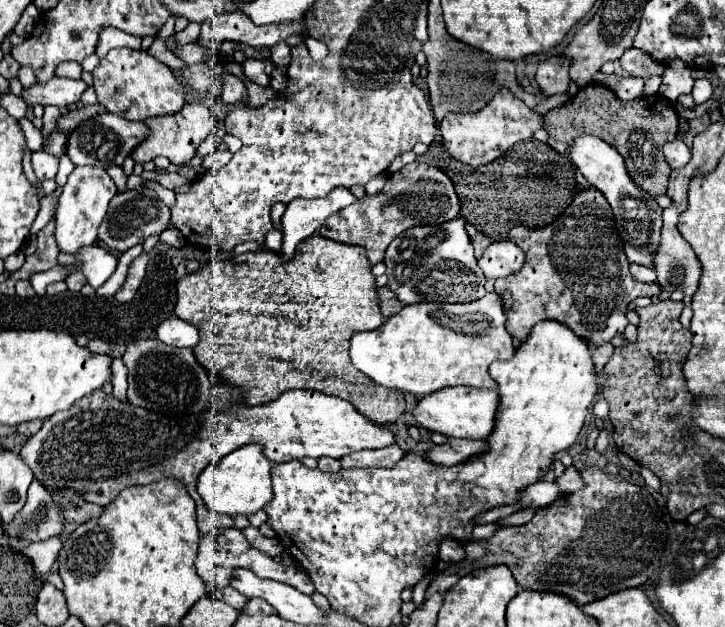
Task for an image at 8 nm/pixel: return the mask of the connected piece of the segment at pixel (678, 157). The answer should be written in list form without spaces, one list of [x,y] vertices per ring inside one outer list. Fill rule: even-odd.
[[[674,139],[664,145],[664,157],[672,169],[678,169],[690,161],[690,149],[684,145],[682,139]]]

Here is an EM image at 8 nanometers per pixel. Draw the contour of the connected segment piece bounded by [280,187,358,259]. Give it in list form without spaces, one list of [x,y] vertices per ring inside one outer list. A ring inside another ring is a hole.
[[[334,187],[330,195],[320,199],[294,199],[286,205],[286,211],[282,215],[282,231],[284,231],[284,245],[280,249],[280,255],[284,259],[290,259],[294,255],[294,249],[300,241],[314,235],[322,223],[342,207],[348,207],[350,203],[356,203],[358,199],[348,187]]]

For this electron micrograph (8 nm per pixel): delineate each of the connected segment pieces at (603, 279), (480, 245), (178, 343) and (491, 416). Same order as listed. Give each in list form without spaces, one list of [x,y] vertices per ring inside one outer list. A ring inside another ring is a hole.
[[[594,187],[578,191],[574,195],[574,201],[566,207],[566,211],[550,225],[540,227],[540,229],[530,229],[530,227],[518,225],[510,231],[508,239],[518,243],[526,251],[526,263],[518,273],[514,273],[506,279],[496,279],[494,291],[500,295],[502,305],[504,305],[504,313],[508,319],[506,329],[510,331],[510,335],[518,337],[520,341],[524,341],[528,337],[530,329],[538,321],[554,319],[554,321],[560,321],[566,327],[570,327],[576,335],[586,339],[590,345],[598,347],[602,343],[612,341],[614,335],[622,333],[626,329],[626,325],[628,325],[626,309],[628,309],[630,301],[634,301],[636,297],[652,297],[652,295],[660,293],[658,283],[644,285],[644,283],[638,283],[630,275],[628,259],[624,255],[624,245],[616,233],[614,215],[610,211],[610,205],[608,205],[606,197]]]
[[[470,225],[470,231],[468,231],[468,235],[470,235],[470,239],[472,239],[472,243],[474,243],[474,253],[476,253],[476,257],[480,257],[484,251],[486,251],[486,247],[492,243],[492,239],[490,237],[486,237],[484,233],[480,233],[474,225]]]
[[[174,317],[168,319],[166,323],[162,323],[156,331],[158,339],[164,341],[166,345],[174,345],[174,347],[196,347],[200,341],[200,333],[198,327]]]
[[[446,387],[442,391],[422,397],[414,409],[414,417],[418,425],[422,425],[424,429],[438,431],[446,437],[486,439],[494,431],[498,405],[500,401],[496,391],[476,389],[476,387]]]

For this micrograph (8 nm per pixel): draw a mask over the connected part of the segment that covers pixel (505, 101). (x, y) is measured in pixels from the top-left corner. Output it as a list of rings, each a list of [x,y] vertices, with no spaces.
[[[500,87],[496,95],[476,113],[448,113],[440,123],[442,139],[446,151],[472,167],[480,167],[484,163],[494,161],[502,153],[506,153],[514,143],[530,139],[538,129],[544,129],[544,119],[540,113],[524,105],[522,99],[512,95],[506,87]]]

